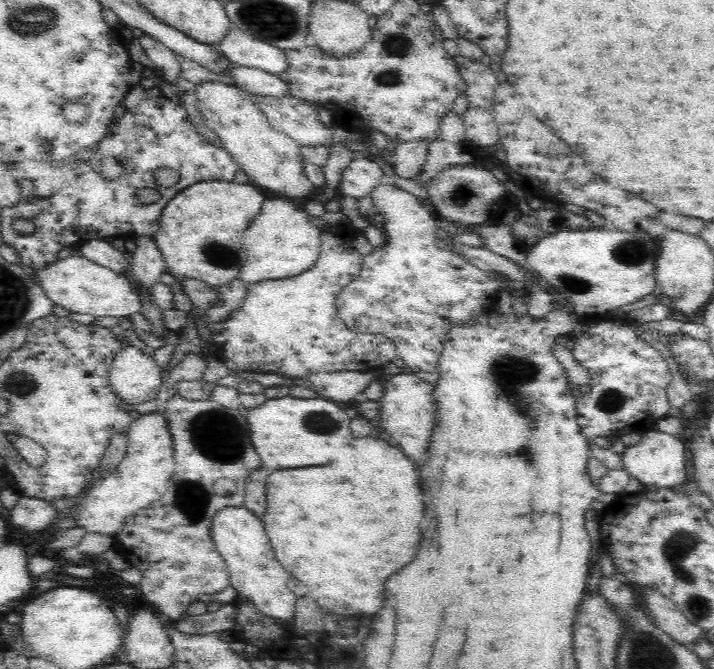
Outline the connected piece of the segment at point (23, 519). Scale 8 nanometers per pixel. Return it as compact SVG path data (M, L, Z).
M21 496L16 506L10 509L7 522L18 530L38 534L56 520L57 512L51 505L51 501Z

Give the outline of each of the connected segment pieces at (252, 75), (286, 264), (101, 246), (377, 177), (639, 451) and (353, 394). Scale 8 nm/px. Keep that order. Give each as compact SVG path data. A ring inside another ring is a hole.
M232 64L233 68L226 74L229 81L244 89L249 94L258 96L290 96L288 84L284 83L278 75L268 71L240 64Z
M279 197L264 200L260 212L249 224L252 232L244 232L244 238L241 238L248 250L239 277L244 283L254 285L264 280L293 278L310 270L318 260L323 244L318 230L322 226L318 224L323 224L324 220L294 206L296 202ZM310 228L314 228L314 232L318 230L318 236L312 236Z
M89 239L82 242L78 255L116 273L127 273L130 263L126 254L118 251L107 239Z
M355 155L354 160L342 172L338 187L345 196L357 199L368 196L383 182L384 170L377 162Z
M653 429L642 435L640 442L626 447L621 454L623 469L647 488L670 488L686 482L686 446L683 437Z
M338 370L336 372L310 373L308 382L312 390L316 390L320 397L330 398L336 403L347 403L361 398L370 382L376 380L372 371Z

